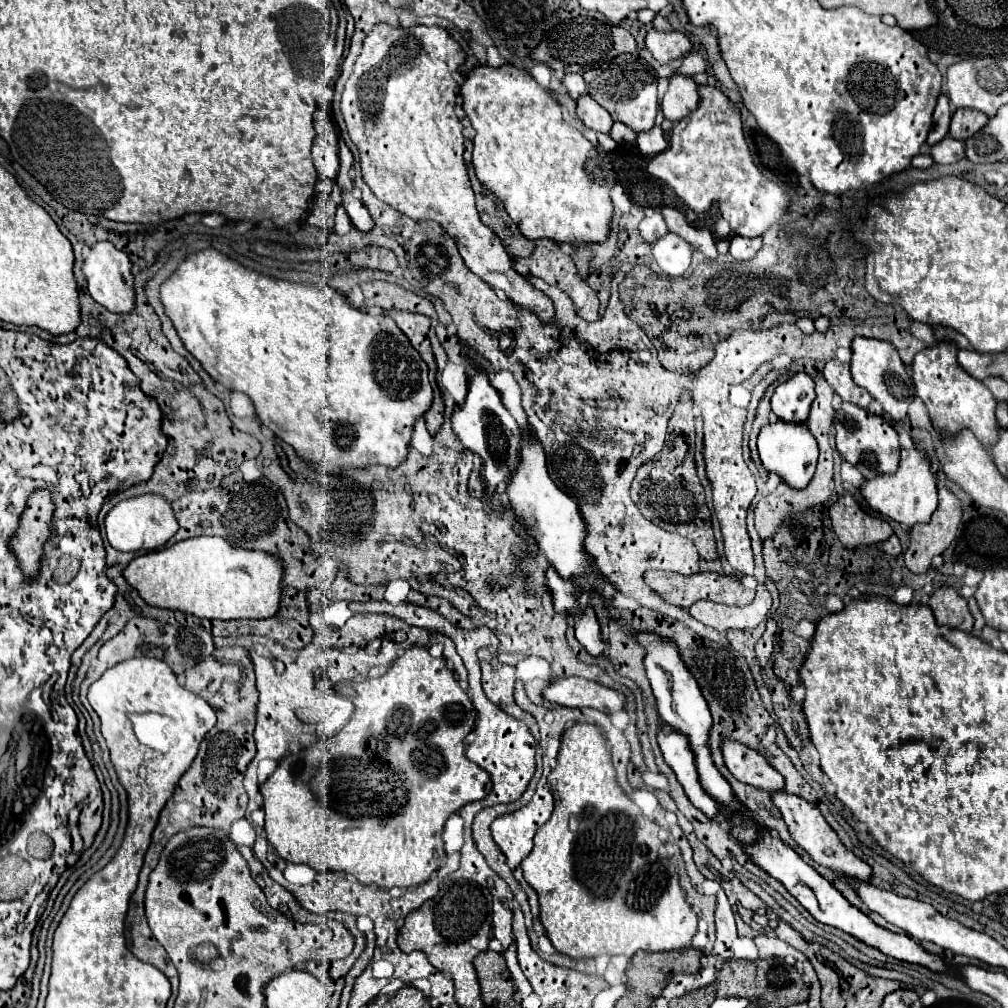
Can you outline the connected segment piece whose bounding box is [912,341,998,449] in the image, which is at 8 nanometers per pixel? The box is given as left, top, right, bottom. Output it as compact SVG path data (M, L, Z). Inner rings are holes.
M938 341L934 347L926 347L916 353L912 361L912 381L916 387L916 395L924 401L930 421L940 433L956 433L968 427L984 447L992 447L998 439L998 421L994 415L996 401L990 389L970 377L958 363L958 345L952 341Z

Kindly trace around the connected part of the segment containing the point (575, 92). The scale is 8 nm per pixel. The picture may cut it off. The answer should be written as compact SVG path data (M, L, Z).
M570 73L570 75L566 75L562 83L564 83L564 87L568 89L570 97L574 97L574 99L578 99L578 97L582 97L582 95L586 93L586 85L584 85L584 79L582 79L580 73Z

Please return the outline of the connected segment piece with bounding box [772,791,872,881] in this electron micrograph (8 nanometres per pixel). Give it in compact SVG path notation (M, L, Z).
M778 791L778 793L772 793L772 801L774 805L780 809L790 833L792 833L792 839L818 863L818 865L824 865L836 873L850 873L850 877L858 877L860 881L870 881L872 877L872 867L858 859L852 851L848 851L842 841L838 839L836 831L826 823L826 819L822 817L820 809L808 801L804 801L802 797L798 795L788 795L784 791Z

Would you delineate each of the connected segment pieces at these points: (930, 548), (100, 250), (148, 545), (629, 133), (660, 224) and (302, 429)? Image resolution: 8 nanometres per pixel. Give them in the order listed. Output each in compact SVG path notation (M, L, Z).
M944 485L938 487L940 505L930 523L914 525L910 529L910 547L904 553L904 563L912 573L926 573L932 557L940 555L959 534L962 503Z
M108 241L94 243L90 247L90 255L84 259L84 265L82 265L82 273L86 277L92 299L114 313L128 313L134 307L134 287L132 287L130 269L132 269L132 261L128 259L126 251L116 249Z
M146 493L130 497L112 507L106 515L106 537L116 551L154 551L168 543L168 539L178 531L178 521L170 503L162 495Z
M614 123L610 137L620 145L634 145L636 143L636 133L630 127L626 127L624 123Z
M658 211L640 221L640 235L644 237L646 243L654 243L660 237L664 237L666 233L668 233L668 227L666 227L666 223Z
M204 251L188 255L176 271L162 283L160 287L160 301L166 309L166 315L172 319L178 335L182 337L186 349L204 365L206 373L222 383L226 389L232 391L242 391L246 393L256 407L256 413L276 437L282 441L290 443L304 459L312 461L314 465L322 467L324 463L348 467L348 469L358 469L358 467L370 467L370 465L386 465L386 467L396 467L406 459L410 437L412 437L412 427L414 421L424 415L432 403L432 385L428 381L428 367L418 355L418 351L410 345L408 337L396 327L396 323L388 315L370 315L364 313L362 309L356 309L348 303L348 299L338 293L336 289L330 289L326 285L316 285L316 283L292 283L292 281L280 281L262 273L256 273L242 263L226 257L224 253L208 255Z

